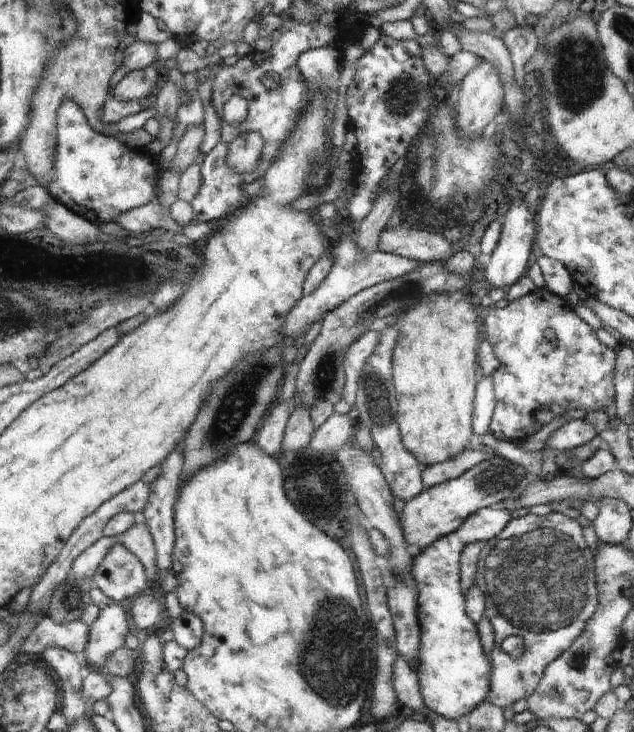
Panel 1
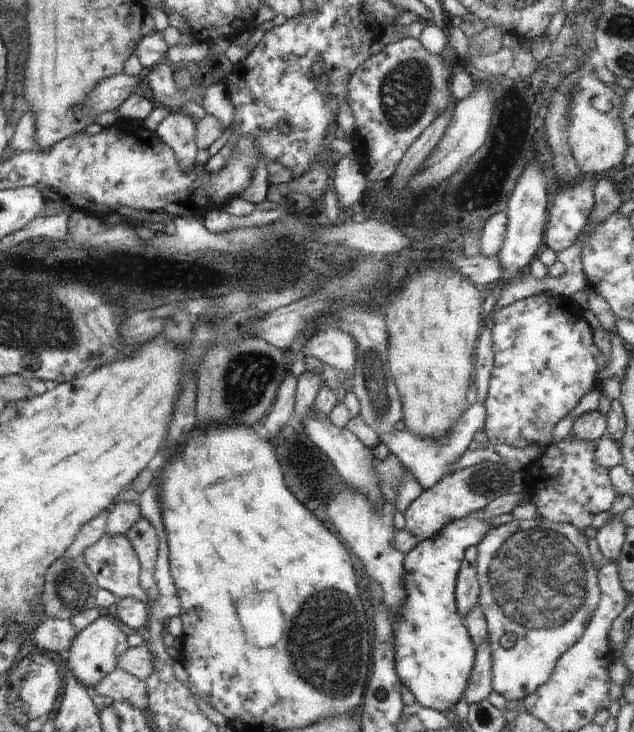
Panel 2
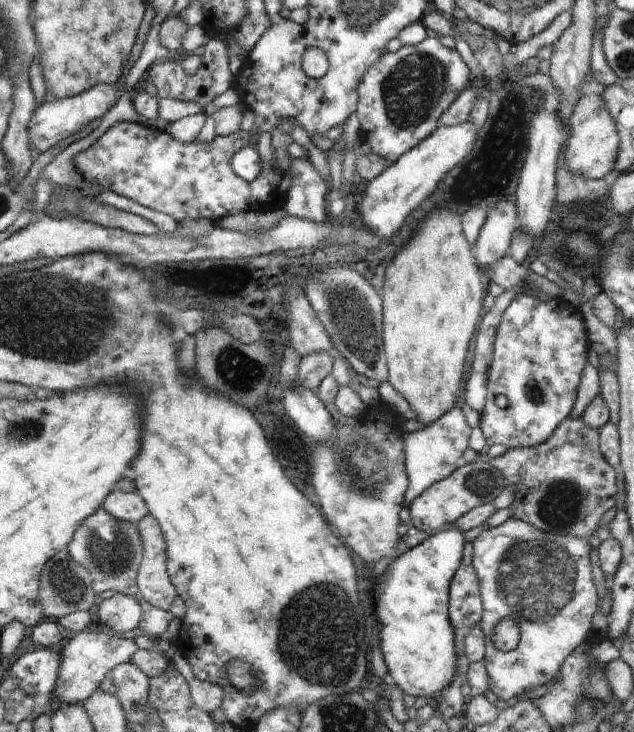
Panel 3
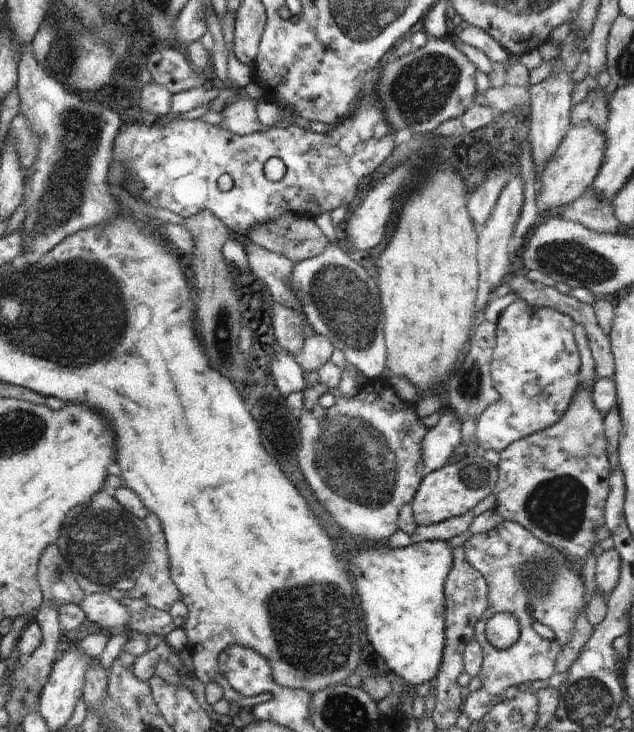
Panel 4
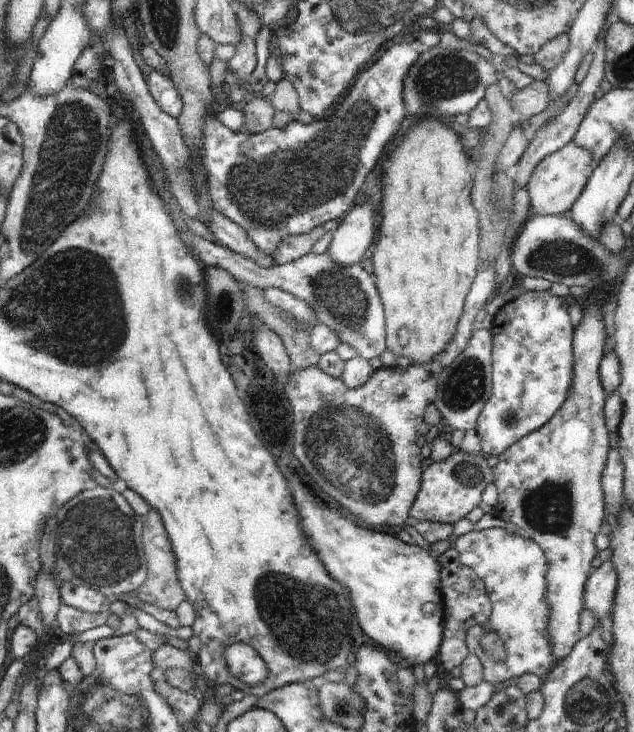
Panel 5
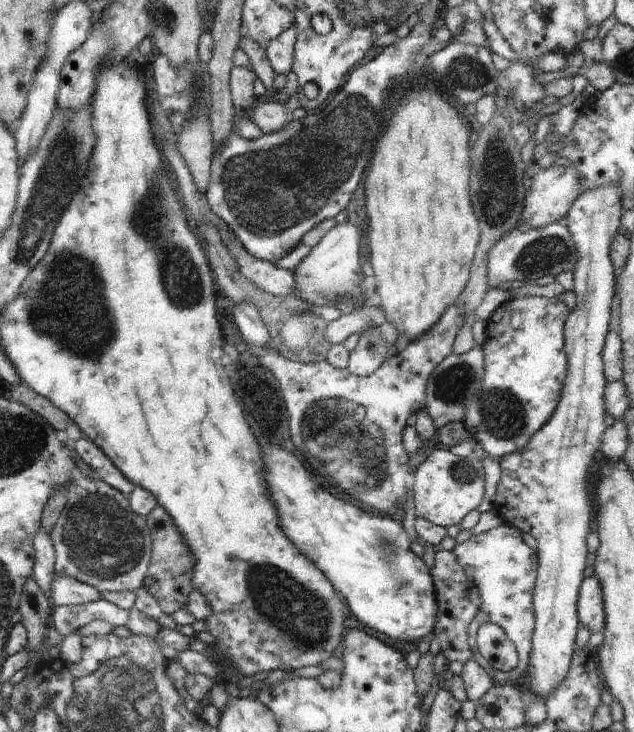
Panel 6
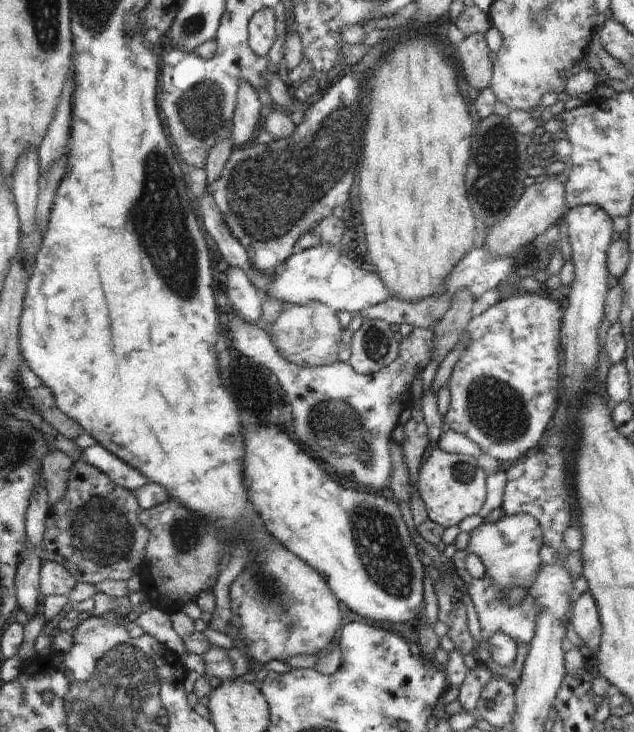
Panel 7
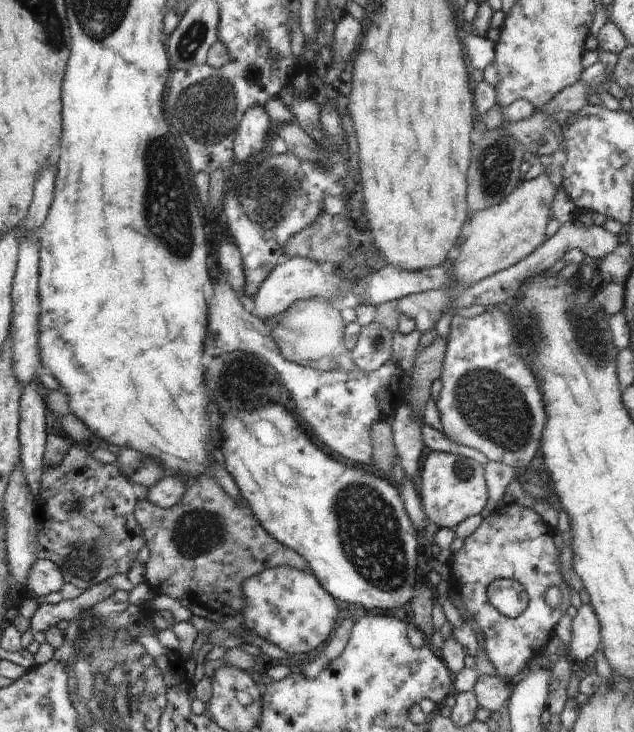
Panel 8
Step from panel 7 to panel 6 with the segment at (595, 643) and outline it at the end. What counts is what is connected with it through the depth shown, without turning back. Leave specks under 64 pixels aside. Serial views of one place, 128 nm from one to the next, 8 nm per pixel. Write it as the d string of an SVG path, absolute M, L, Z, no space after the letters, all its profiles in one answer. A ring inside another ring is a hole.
M594 576L583 580L577 600L579 623L591 634L600 634L605 627L605 610L601 585Z

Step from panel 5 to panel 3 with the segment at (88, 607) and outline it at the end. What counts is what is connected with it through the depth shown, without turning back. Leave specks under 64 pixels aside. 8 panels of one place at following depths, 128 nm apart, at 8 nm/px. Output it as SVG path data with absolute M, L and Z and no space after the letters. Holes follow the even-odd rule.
M114 593L111 598L100 600L96 610L95 625L115 632L129 632L138 626L142 616L138 598Z

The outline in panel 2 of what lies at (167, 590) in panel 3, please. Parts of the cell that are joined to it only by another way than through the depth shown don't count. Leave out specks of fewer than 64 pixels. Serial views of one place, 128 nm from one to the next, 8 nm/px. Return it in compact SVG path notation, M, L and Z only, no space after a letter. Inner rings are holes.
M144 517L125 532L128 540L132 543L141 566L139 572L139 583L144 592L149 596L151 602L159 597L159 590L154 578L155 562L157 561L159 538L152 523Z

